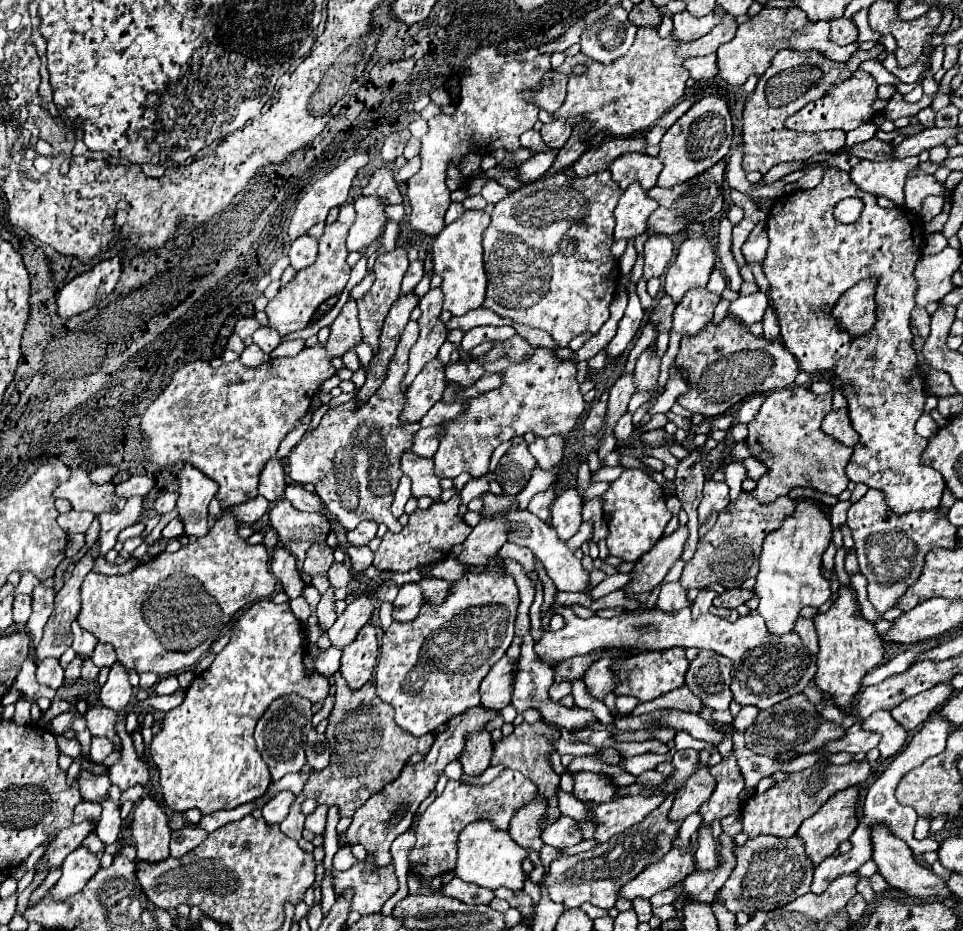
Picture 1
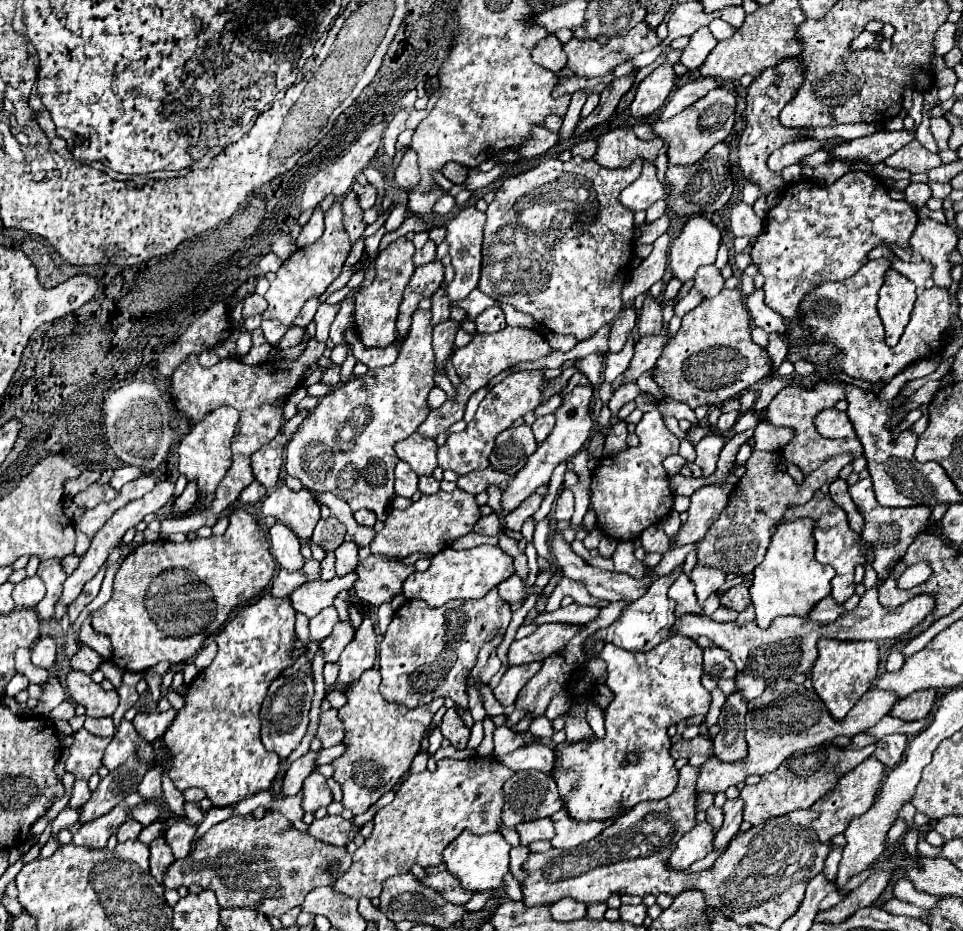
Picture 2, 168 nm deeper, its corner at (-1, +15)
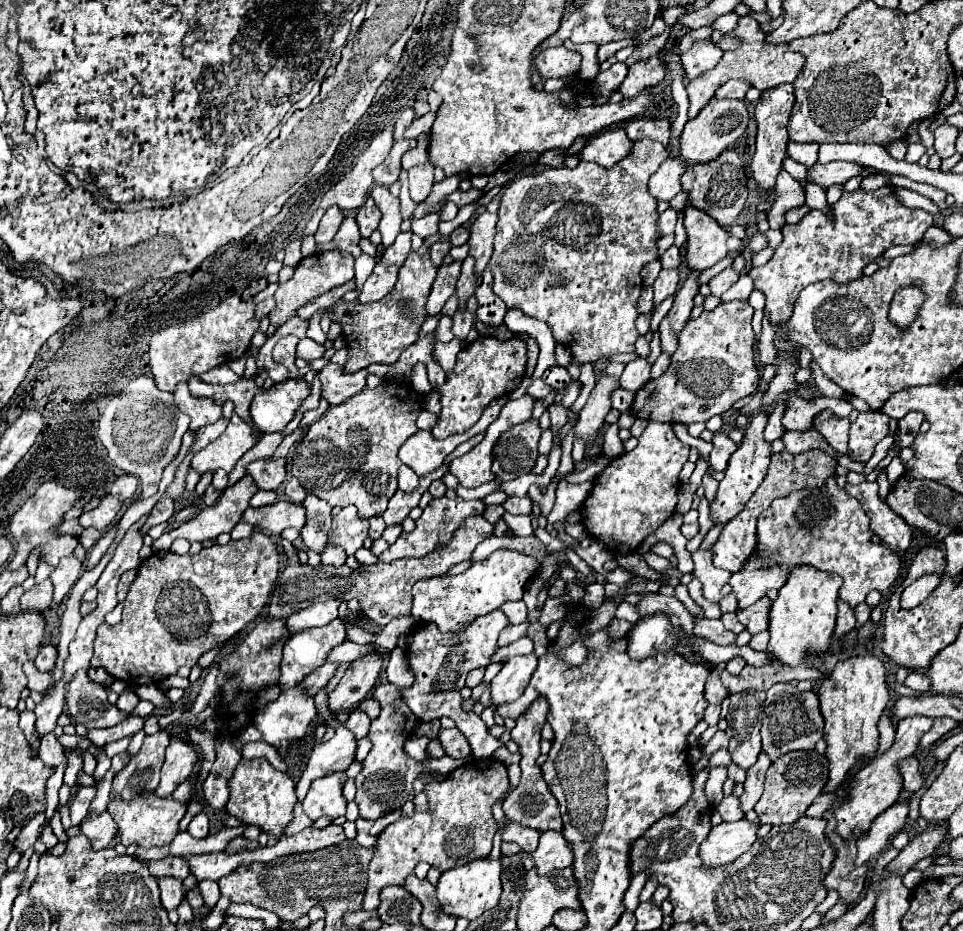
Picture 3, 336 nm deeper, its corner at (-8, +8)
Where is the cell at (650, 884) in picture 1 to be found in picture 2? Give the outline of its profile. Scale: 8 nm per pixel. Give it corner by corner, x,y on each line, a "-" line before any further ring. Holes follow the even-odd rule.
698,822
678,842
678,848
670,856
670,866
676,870
686,870
696,860
702,860
706,854
714,850
714,834
716,830
710,828
708,822

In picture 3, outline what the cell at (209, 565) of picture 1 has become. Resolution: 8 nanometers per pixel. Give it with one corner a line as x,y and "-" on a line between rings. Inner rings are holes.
253,531
251,537
229,541
227,545
211,545
197,555
177,555
171,551
155,551
149,555
137,571
137,579
131,583
123,601
123,619
117,625
99,625
93,643
91,667
103,667
113,677
125,681
129,687
151,685
177,673
179,667
195,667
197,659
209,649
227,643
241,629
253,623
263,611
273,583
279,575
279,555
273,541
261,531

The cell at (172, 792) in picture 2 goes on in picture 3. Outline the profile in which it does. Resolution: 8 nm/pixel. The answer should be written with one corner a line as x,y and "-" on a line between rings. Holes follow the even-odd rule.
201,811
201,813
197,813
195,817
193,817
193,821
189,823
189,829
187,829
195,839
203,839
203,837
207,837
207,831
209,831
209,819
207,819
207,815

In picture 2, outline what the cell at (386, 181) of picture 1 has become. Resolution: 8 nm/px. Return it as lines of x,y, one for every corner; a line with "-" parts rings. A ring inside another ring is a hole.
354,182
352,190
358,194
358,204
360,204
362,210
368,210
368,208
374,206
374,202
376,202
376,190
374,190
372,184
368,184
368,186
360,186
358,182

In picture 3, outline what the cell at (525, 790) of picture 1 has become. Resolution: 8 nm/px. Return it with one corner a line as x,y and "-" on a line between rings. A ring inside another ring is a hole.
493,757
473,759
451,771
443,781
427,783
423,793
429,799
429,809
415,811
409,817
403,815
379,833
375,855
369,863
369,881
363,909
377,909
381,889
387,885
403,885
419,861
425,861
443,873
451,867
465,865
473,859
489,855
493,835
497,831
491,807
505,799
509,791
511,787
507,769

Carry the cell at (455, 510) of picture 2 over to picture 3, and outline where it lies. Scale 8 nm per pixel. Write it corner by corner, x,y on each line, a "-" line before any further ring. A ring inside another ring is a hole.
439,497
439,499
431,499
429,505
423,509
423,515
415,521
415,529
411,533
401,533
399,539
379,555
379,561
389,563
395,559
403,559
403,557
425,557
427,553
447,545
451,541
451,535
463,527
465,519
471,515
483,515
485,511
485,503
483,501
465,501
461,497
457,499
449,499
449,497

